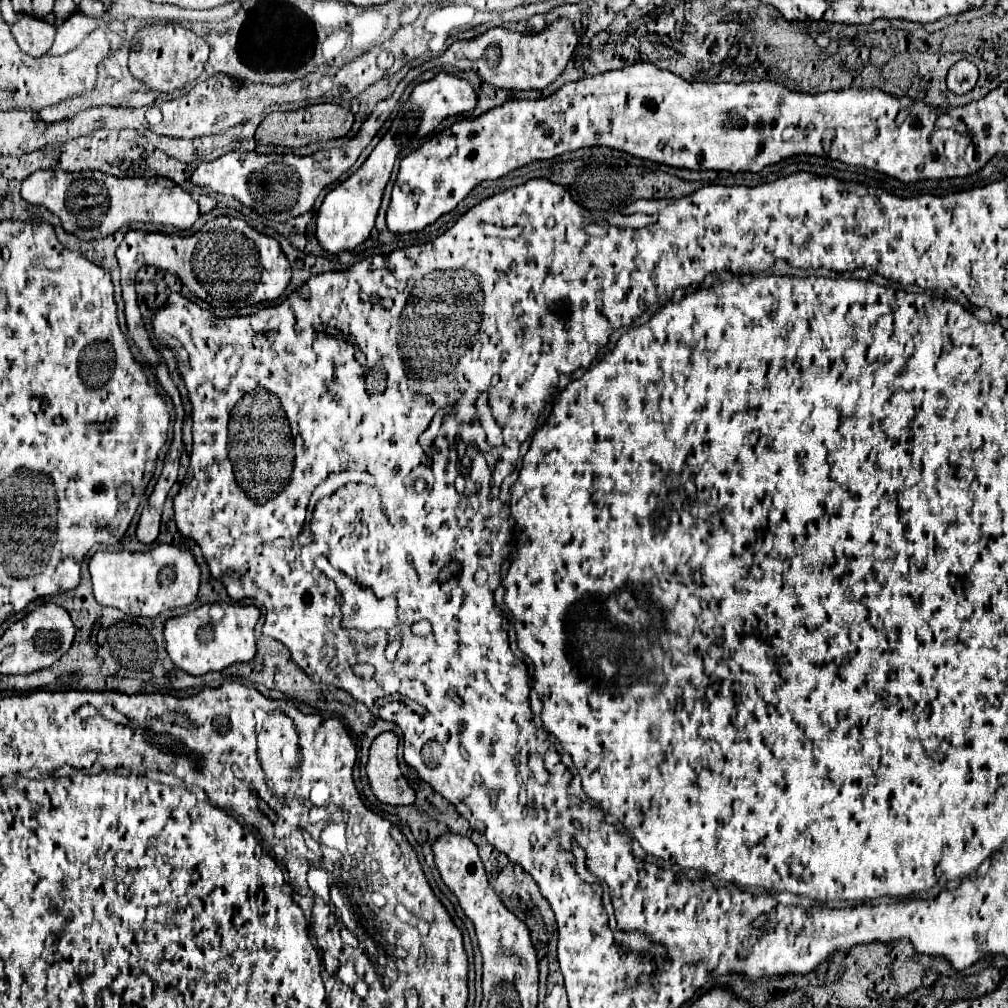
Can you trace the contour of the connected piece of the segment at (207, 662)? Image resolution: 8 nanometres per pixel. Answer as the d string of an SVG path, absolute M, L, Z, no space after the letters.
M201 606L193 612L187 612L183 616L169 618L165 622L165 648L171 658L171 662L191 674L191 676L203 676L207 672L221 672L223 668L237 664L237 662L249 662L256 654L256 638L253 630L259 620L261 612L255 606L225 606L225 616L221 622L213 622L209 618L209 606Z

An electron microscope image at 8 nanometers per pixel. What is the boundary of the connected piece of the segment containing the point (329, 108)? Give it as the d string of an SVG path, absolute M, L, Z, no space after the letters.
M319 104L313 106L311 112L311 120L305 120L305 112L303 110L295 110L295 112L271 112L257 128L255 140L259 144L275 144L275 146L291 146L291 148L299 148L299 146L309 146L309 144L323 144L327 140L333 138L341 138L347 136L347 132L353 126L353 114L337 104Z

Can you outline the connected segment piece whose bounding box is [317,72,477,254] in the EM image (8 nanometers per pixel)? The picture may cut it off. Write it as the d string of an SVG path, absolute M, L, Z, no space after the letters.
M441 72L433 80L417 84L409 100L403 104L403 108L395 116L387 134L383 134L383 138L373 148L373 152L367 156L367 160L361 164L361 168L325 196L317 212L317 240L321 248L331 254L337 254L343 250L355 250L359 244L363 244L373 230L377 210L381 204L381 196L391 178L399 152L407 148L409 142L421 140L427 134L431 134L439 126L441 120L469 112L475 108L475 104L477 104L475 90L463 78Z

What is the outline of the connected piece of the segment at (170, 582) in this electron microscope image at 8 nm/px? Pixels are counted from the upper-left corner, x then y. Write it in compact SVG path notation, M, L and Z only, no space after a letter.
M159 544L149 552L95 552L89 560L93 594L101 606L113 606L133 616L159 616L165 610L189 606L197 600L201 568L189 550Z

